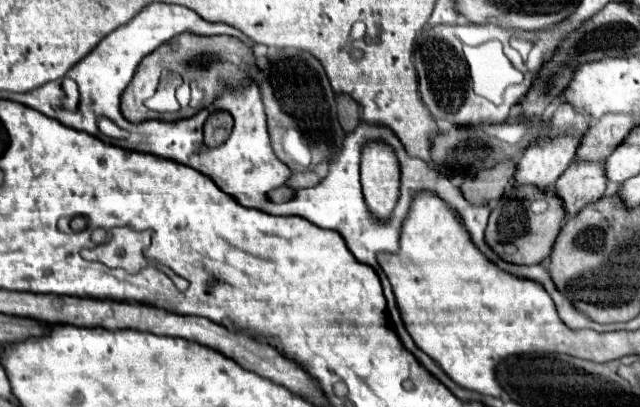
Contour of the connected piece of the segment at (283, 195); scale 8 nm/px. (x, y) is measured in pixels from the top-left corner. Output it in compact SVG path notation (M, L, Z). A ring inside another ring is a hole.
M282 185L282 187L278 187L278 189L274 189L274 191L270 191L270 201L274 201L274 203L284 203L284 201L290 201L292 197L294 197L294 193L296 191L292 191L288 185Z

